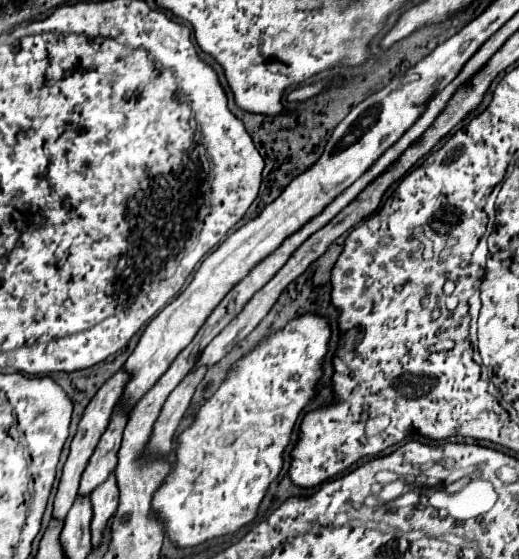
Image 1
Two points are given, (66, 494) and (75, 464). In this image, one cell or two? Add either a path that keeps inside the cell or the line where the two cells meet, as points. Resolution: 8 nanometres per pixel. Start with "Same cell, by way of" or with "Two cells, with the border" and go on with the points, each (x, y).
Same cell, by way of (70, 479)

